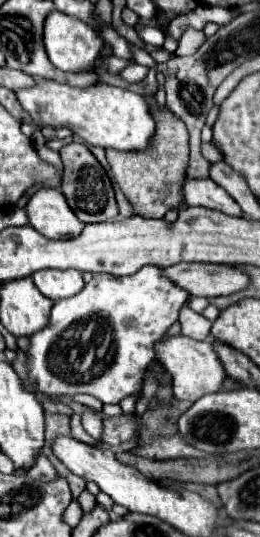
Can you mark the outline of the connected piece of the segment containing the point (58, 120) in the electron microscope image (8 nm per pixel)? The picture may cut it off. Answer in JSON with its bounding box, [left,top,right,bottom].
[16,78,154,150]

